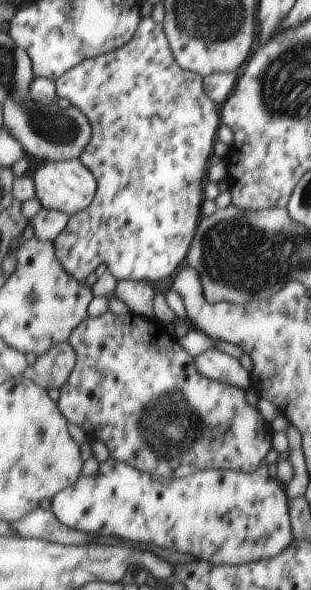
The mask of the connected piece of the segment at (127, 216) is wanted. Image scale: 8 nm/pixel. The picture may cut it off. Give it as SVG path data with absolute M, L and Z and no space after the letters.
M153 16L142 21L142 26L137 32L132 42L125 44L124 47L117 51L85 60L72 71L67 72L60 80L57 80L59 97L68 98L72 106L82 109L82 112L90 118L92 126L94 126L94 138L90 141L90 146L86 147L82 160L85 165L93 169L97 176L99 186L94 202L82 212L74 215L66 230L55 240L58 249L58 258L62 260L62 264L66 265L66 270L77 280L83 281L88 278L92 272L98 270L98 266L106 264L108 269L117 280L142 280L158 286L159 283L165 282L168 278L172 278L176 272L181 270L180 266L186 262L189 254L188 248L192 248L193 239L197 234L196 226L200 220L200 204L202 204L202 180L206 176L206 162L212 154L214 148L214 140L216 140L216 130L220 126L220 116L216 112L216 104L210 100L209 95L202 88L202 76L195 72L190 72L182 68L180 61L177 59L173 51L173 44L166 32L165 24L157 21Z

